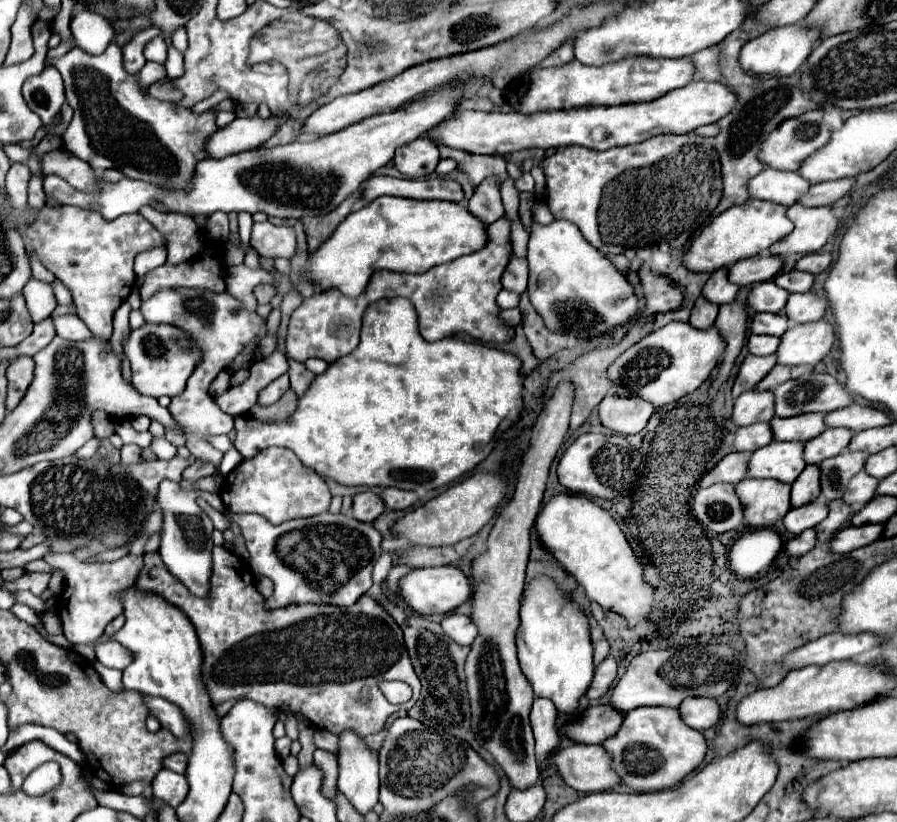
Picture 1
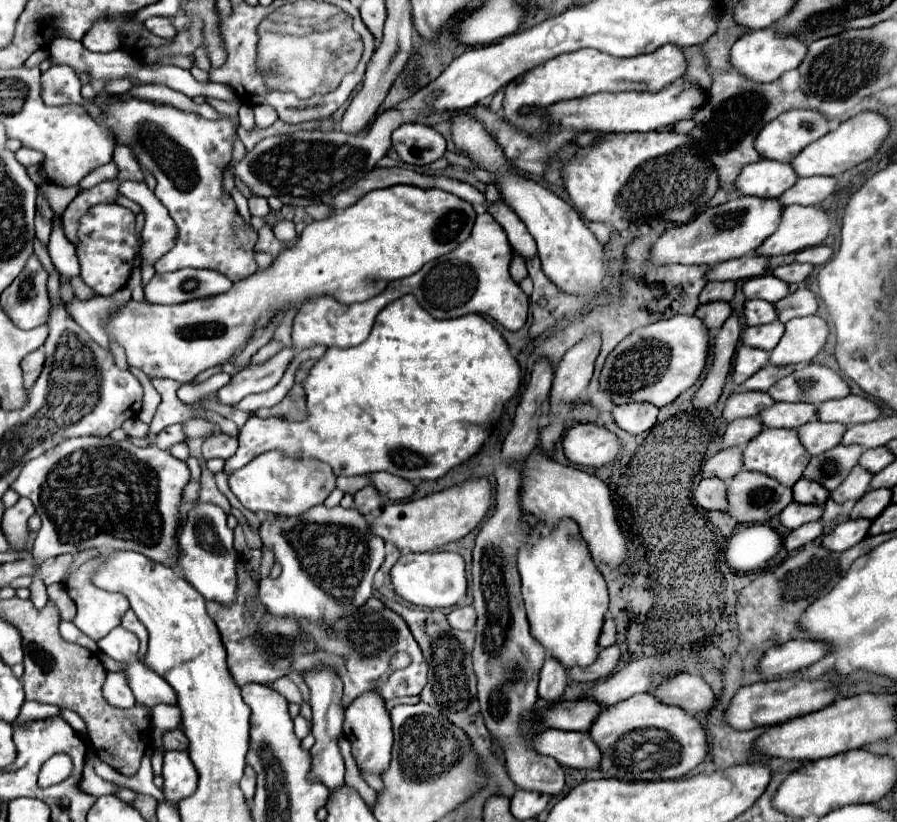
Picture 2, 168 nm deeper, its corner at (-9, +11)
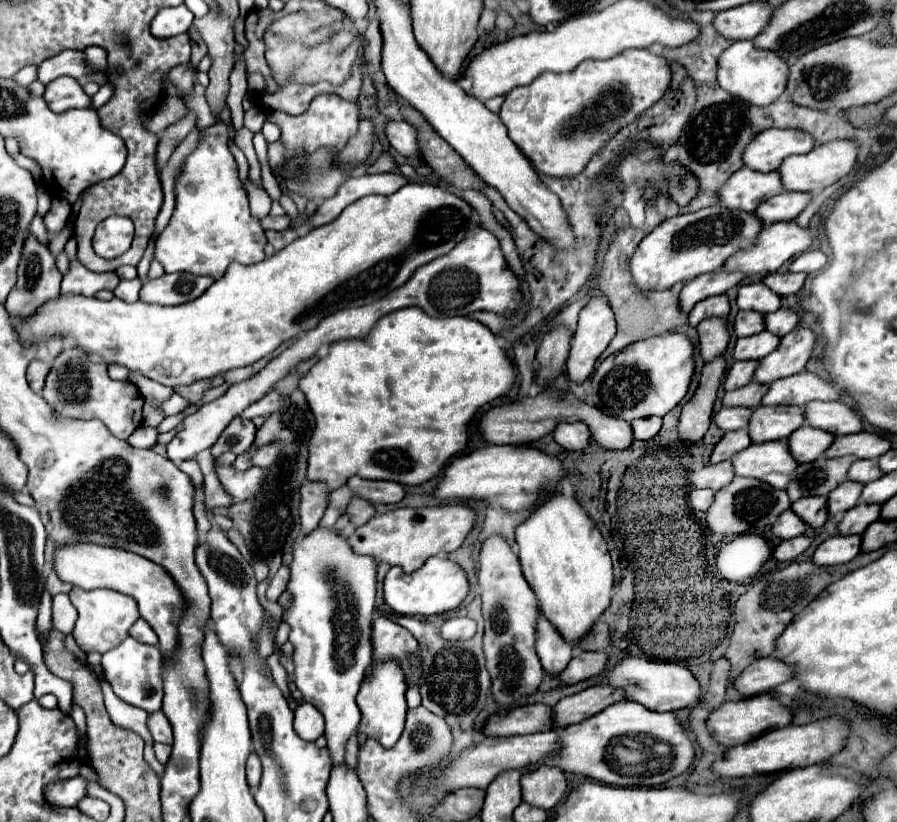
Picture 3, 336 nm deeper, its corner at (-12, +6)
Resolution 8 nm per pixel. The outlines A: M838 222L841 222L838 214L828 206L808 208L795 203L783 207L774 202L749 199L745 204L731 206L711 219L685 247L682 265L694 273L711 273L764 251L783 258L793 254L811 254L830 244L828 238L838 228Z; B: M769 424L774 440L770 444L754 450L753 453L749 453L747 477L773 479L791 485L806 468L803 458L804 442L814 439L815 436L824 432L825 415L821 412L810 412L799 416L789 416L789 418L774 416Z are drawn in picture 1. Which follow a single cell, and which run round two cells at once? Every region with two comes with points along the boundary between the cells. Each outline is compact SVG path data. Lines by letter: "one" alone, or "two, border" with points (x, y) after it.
A: two, border (787, 207), (785, 215), (793, 224), (793, 227), (768, 250)
B: two, border (774, 440), (799, 440), (803, 443)

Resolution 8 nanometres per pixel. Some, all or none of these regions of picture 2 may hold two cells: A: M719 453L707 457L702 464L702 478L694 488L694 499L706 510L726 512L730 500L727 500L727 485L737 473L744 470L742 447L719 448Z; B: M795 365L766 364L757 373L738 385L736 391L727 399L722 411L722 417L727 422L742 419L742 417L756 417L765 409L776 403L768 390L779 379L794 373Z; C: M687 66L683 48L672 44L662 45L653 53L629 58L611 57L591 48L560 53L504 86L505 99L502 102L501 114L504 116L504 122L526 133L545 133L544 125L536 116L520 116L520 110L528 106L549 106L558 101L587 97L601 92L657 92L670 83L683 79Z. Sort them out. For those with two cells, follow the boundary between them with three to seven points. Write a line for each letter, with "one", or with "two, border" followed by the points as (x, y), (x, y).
A: two, border (702, 478), (718, 476), (727, 482)
B: two, border (735, 391), (765, 390), (767, 392)
C: one

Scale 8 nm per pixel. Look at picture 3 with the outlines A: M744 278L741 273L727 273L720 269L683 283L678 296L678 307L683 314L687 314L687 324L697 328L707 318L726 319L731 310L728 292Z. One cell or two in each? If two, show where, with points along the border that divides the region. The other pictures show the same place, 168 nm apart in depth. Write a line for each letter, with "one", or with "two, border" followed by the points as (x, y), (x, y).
A: two, border (727, 294), (710, 295), (701, 299), (687, 315)

